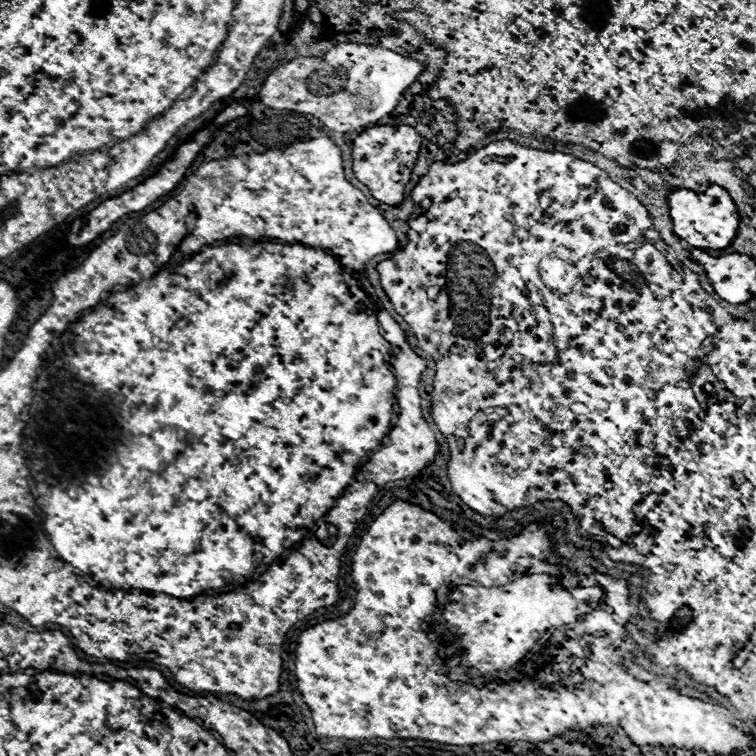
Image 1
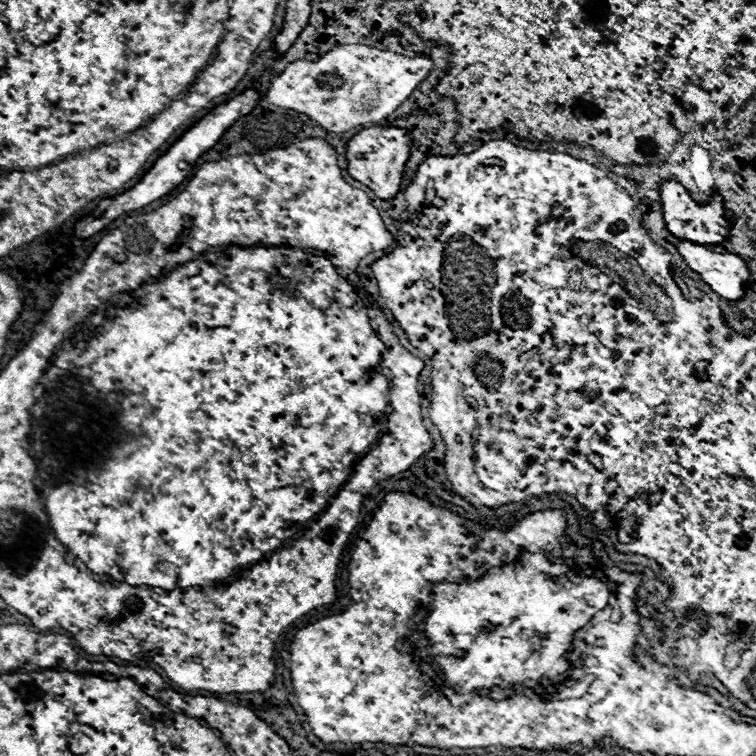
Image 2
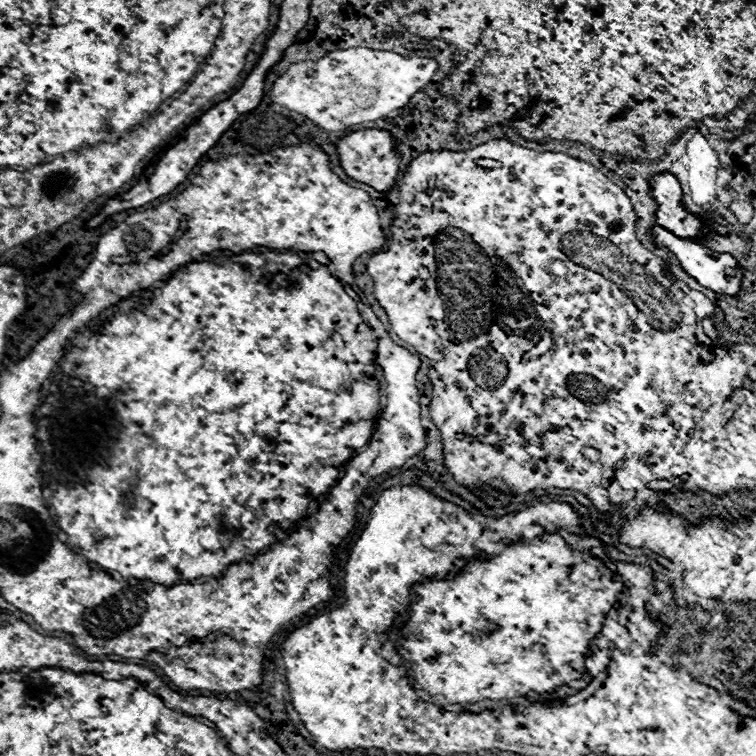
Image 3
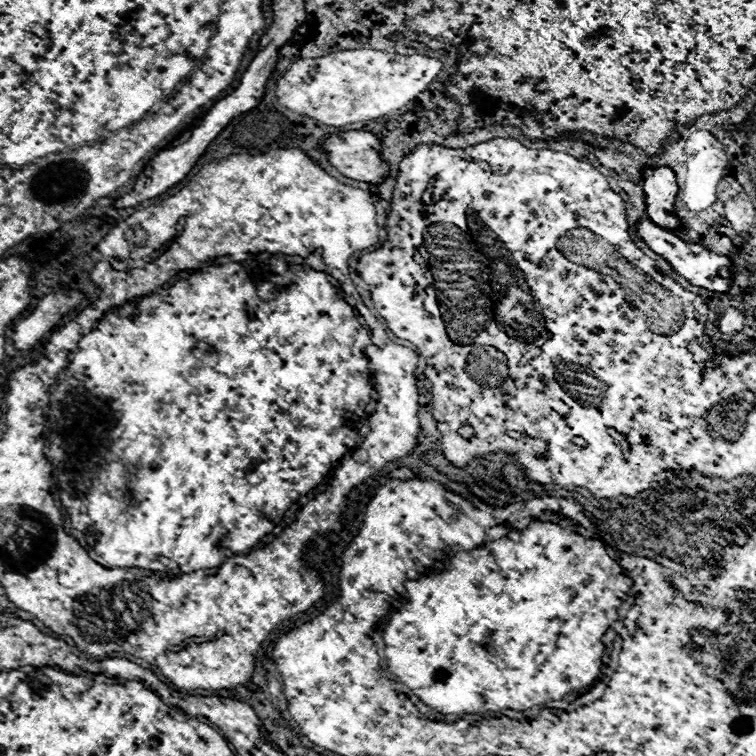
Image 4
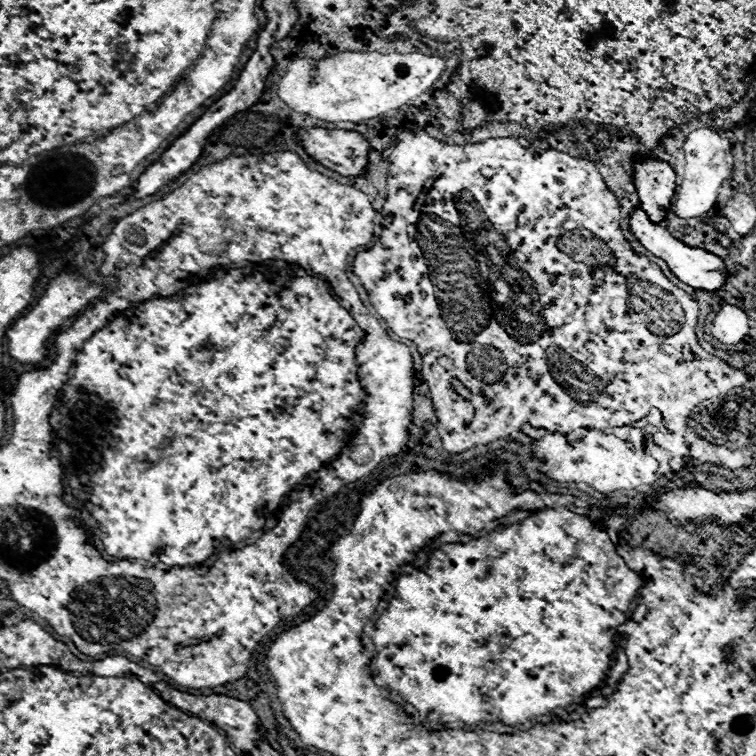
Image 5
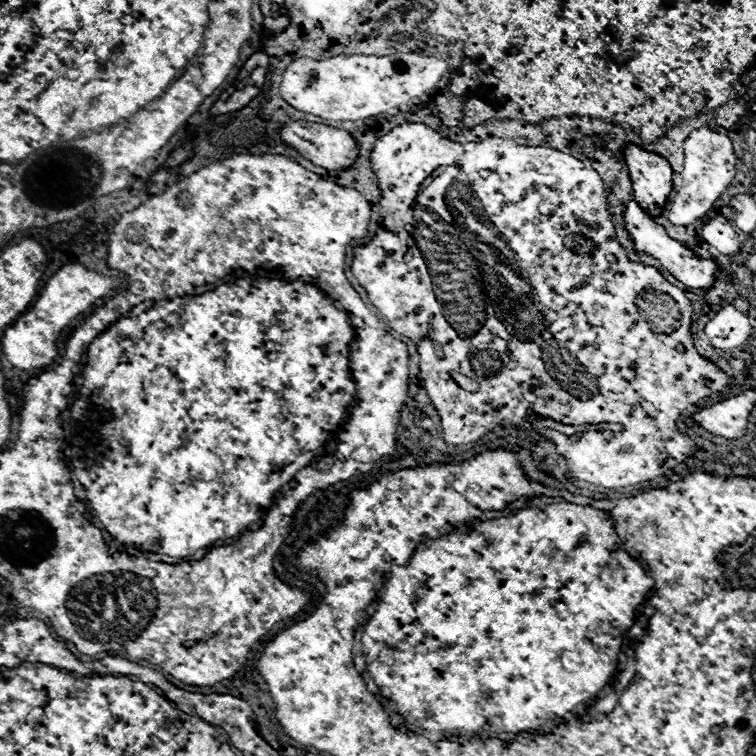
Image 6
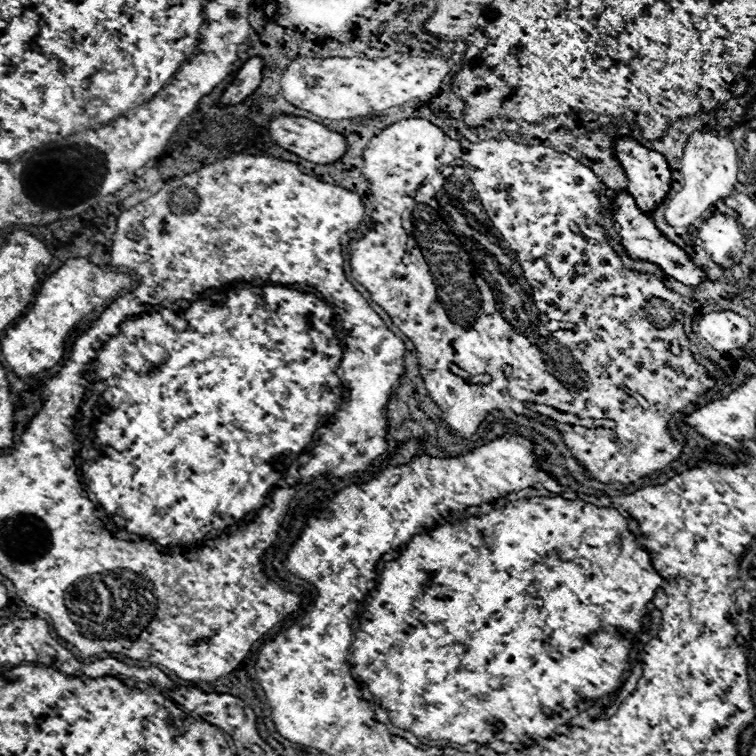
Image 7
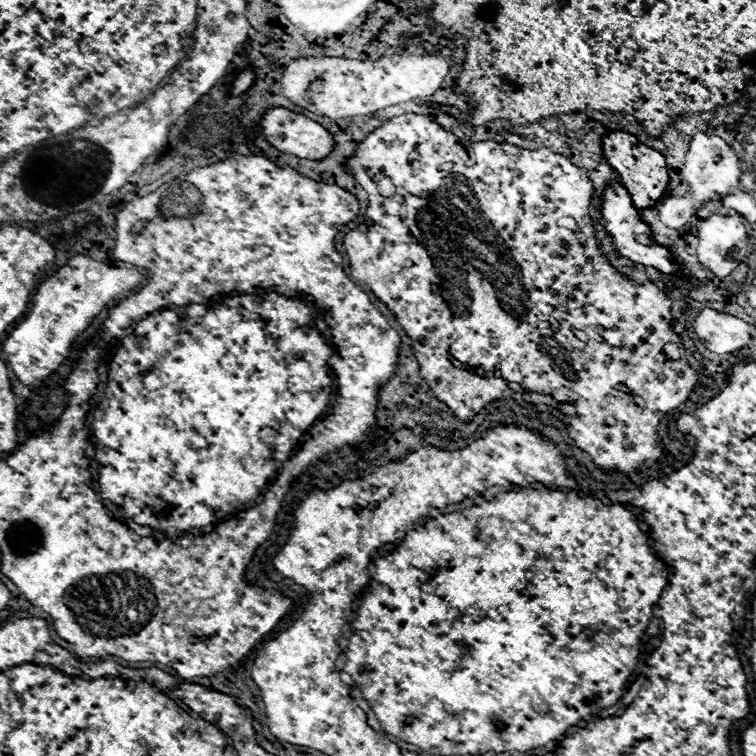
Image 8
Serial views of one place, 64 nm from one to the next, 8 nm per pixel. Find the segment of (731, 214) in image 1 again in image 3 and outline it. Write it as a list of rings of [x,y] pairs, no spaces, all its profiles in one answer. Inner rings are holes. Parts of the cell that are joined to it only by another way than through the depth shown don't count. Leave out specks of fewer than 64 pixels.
[[[670,172],[654,174],[650,180],[652,196],[656,200],[656,218],[660,226],[680,238],[696,238],[700,234],[700,220],[688,214],[682,206],[682,190]]]

